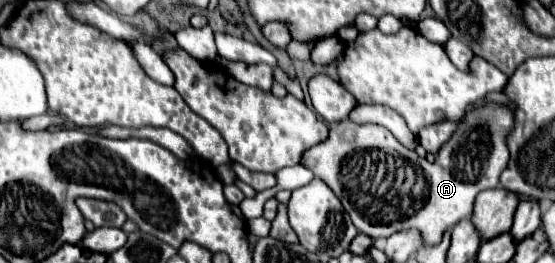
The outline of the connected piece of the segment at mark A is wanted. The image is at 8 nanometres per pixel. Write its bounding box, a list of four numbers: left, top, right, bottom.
[300,101,514,245]

